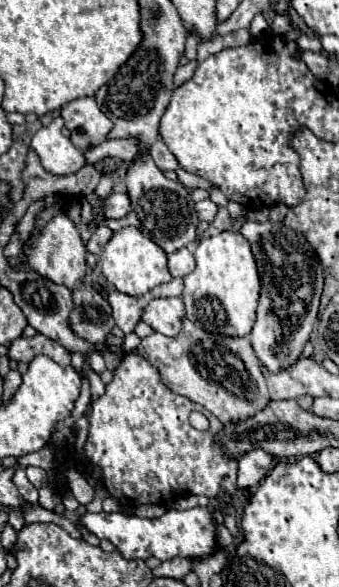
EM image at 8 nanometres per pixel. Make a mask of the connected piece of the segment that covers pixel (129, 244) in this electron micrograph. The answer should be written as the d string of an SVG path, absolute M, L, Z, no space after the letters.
M123 227L121 231L117 231L111 237L111 241L105 245L99 257L99 265L103 269L107 283L111 283L117 291L131 297L141 297L153 287L171 281L165 251L159 245L155 245L151 239L143 237L143 233L137 227Z

